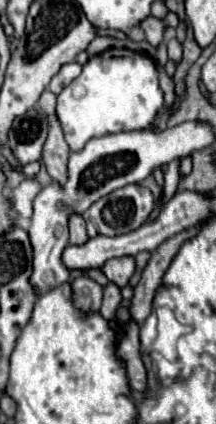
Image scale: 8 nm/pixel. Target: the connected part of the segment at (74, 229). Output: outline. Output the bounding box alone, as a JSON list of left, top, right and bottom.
[69,215,89,245]

